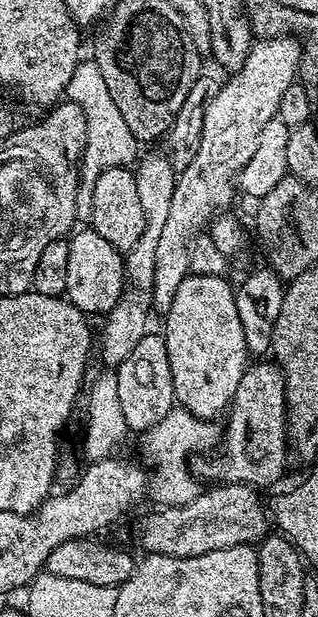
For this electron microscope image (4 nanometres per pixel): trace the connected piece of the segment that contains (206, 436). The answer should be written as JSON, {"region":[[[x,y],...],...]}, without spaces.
{"region":[[[175,407],[168,415],[164,415],[164,419],[149,426],[141,434],[142,453],[150,460],[151,465],[148,473],[148,497],[158,501],[156,503],[159,506],[187,504],[198,497],[200,486],[197,479],[190,474],[186,460],[190,453],[205,454],[221,442],[224,429],[221,424],[217,425],[218,423],[217,420],[203,419],[192,415],[186,409]]]}

